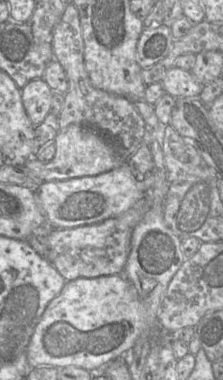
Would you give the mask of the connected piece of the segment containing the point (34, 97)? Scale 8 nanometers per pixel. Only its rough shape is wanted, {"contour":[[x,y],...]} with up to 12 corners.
{"contour":[[43,78],[22,89],[34,126],[51,112],[53,90]]}

